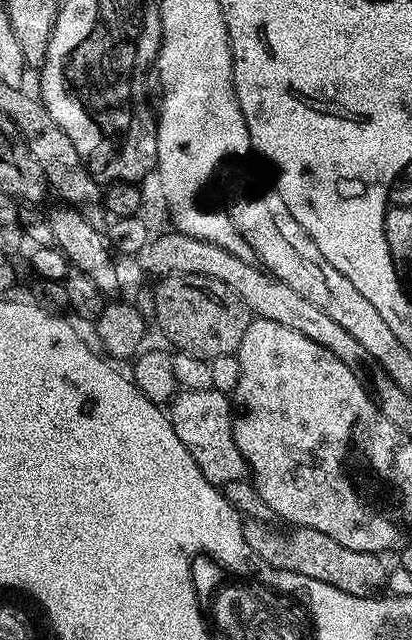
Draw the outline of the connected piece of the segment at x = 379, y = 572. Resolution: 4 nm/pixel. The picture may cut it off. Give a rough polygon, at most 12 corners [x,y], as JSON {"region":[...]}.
{"region":[[249,518],[251,556],[365,599],[387,586],[375,552]]}

